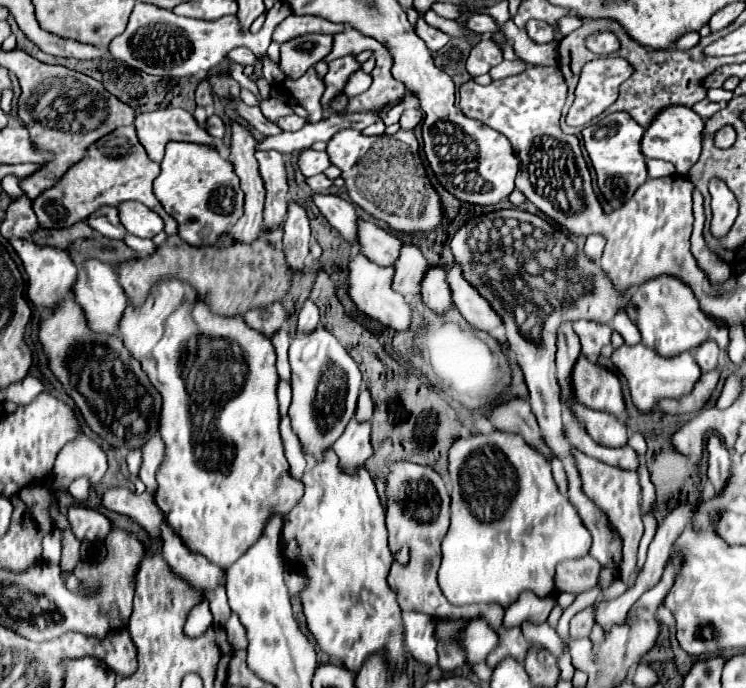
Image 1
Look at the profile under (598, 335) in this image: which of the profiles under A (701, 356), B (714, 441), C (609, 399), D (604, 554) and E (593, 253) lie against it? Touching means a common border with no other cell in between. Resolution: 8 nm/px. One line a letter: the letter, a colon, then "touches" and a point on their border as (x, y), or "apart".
A: apart
B: apart
C: touches (588, 358)
D: touches (592, 321)
E: apart

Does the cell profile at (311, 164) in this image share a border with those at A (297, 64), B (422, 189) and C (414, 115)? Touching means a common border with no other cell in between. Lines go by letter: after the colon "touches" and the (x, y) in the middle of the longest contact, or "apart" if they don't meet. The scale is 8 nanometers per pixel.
A: apart
B: touches (328, 157)
C: apart

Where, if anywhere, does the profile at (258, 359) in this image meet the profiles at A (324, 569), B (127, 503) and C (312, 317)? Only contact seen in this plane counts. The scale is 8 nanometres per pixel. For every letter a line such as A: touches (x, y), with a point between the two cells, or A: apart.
A: touches (298, 500)
B: touches (159, 508)
C: apart

